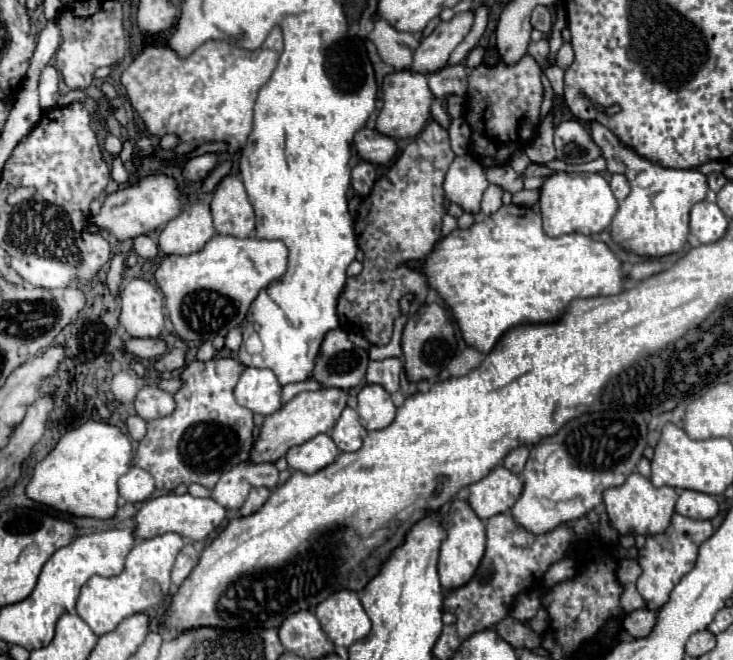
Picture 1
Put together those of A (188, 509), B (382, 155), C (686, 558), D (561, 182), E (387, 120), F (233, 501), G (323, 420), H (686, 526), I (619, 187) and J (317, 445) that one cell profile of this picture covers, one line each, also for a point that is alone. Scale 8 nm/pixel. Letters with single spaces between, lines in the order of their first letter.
A
B
C H
D
E
F
G
I
J

